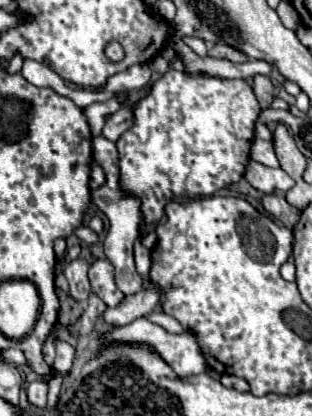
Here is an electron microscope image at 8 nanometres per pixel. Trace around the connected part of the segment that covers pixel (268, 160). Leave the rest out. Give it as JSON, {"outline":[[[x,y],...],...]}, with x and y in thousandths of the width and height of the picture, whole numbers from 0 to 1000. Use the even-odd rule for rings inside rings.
{"outline":[[[814,337],[808,341],[808,361],[801,361],[801,385],[814,389],[833,389],[846,399],[865,399],[865,404],[891,404],[891,380],[878,370],[878,351],[872,341],[846,341],[846,337]]]}

